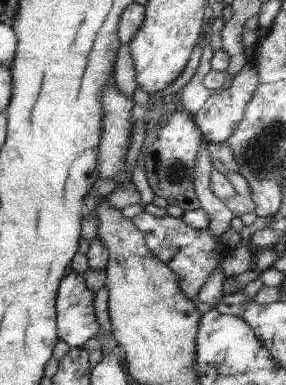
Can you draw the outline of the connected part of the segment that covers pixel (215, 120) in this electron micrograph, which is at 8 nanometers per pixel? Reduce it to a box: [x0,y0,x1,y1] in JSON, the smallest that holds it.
[195,61,260,143]

